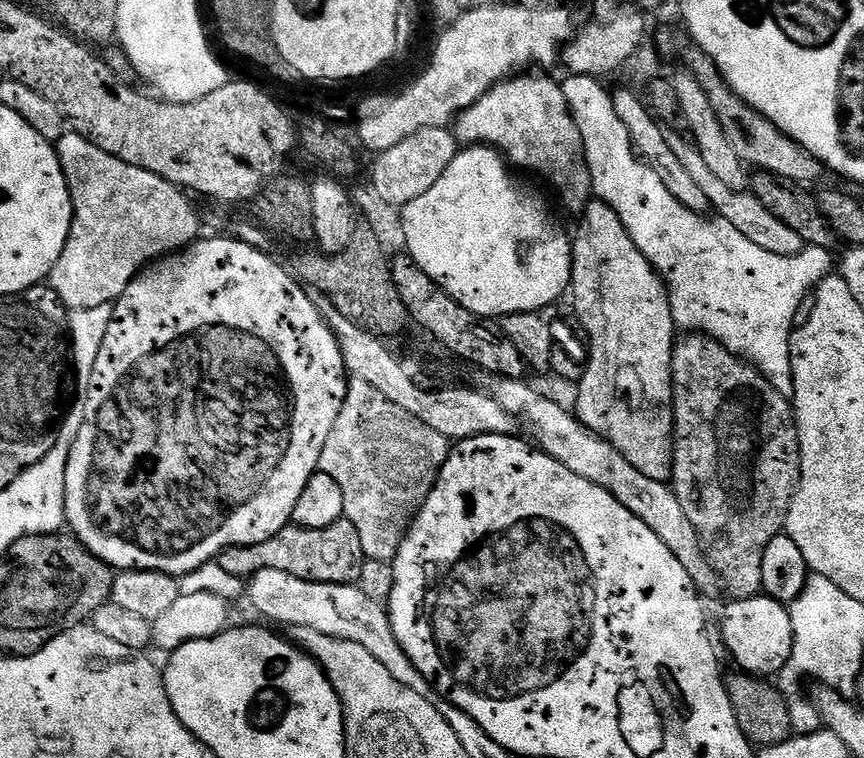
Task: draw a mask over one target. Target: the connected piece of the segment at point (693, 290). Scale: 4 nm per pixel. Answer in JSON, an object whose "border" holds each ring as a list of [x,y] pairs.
{"border":[[[569,75],[567,79],[562,84],[564,97],[582,134],[584,161],[590,170],[595,199],[608,204],[610,210],[618,214],[634,246],[642,250],[650,266],[664,281],[677,329],[688,334],[709,336],[711,340],[726,346],[726,350],[730,350],[735,356],[740,356],[749,364],[755,364],[756,369],[774,386],[774,390],[778,390],[778,394],[791,398],[794,394],[790,358],[792,334],[797,327],[804,299],[806,304],[814,289],[827,276],[833,275],[833,253],[827,248],[806,246],[796,256],[770,254],[767,250],[762,250],[762,246],[750,242],[750,238],[745,238],[721,216],[701,214],[682,206],[682,202],[678,202],[678,198],[674,198],[670,190],[666,190],[666,182],[662,182],[662,178],[654,174],[650,165],[637,156],[626,126],[622,126],[622,118],[618,118],[618,113],[614,110],[609,89],[604,89],[600,85],[603,83],[595,76]]]}

